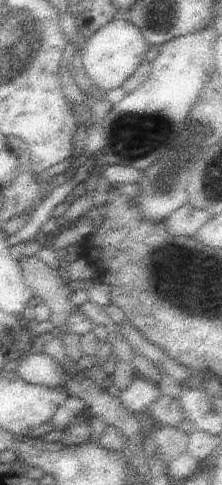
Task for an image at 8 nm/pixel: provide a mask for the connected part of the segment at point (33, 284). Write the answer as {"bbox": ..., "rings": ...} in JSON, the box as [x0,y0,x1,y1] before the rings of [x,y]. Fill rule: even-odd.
{"bbox":[18,256,76,329],"rings":[[[37,256],[25,257],[18,261],[25,285],[32,295],[38,297],[41,302],[49,306],[51,311],[51,325],[55,329],[63,329],[69,315],[76,311],[69,297],[71,291],[68,289],[61,267],[50,267]]]}

